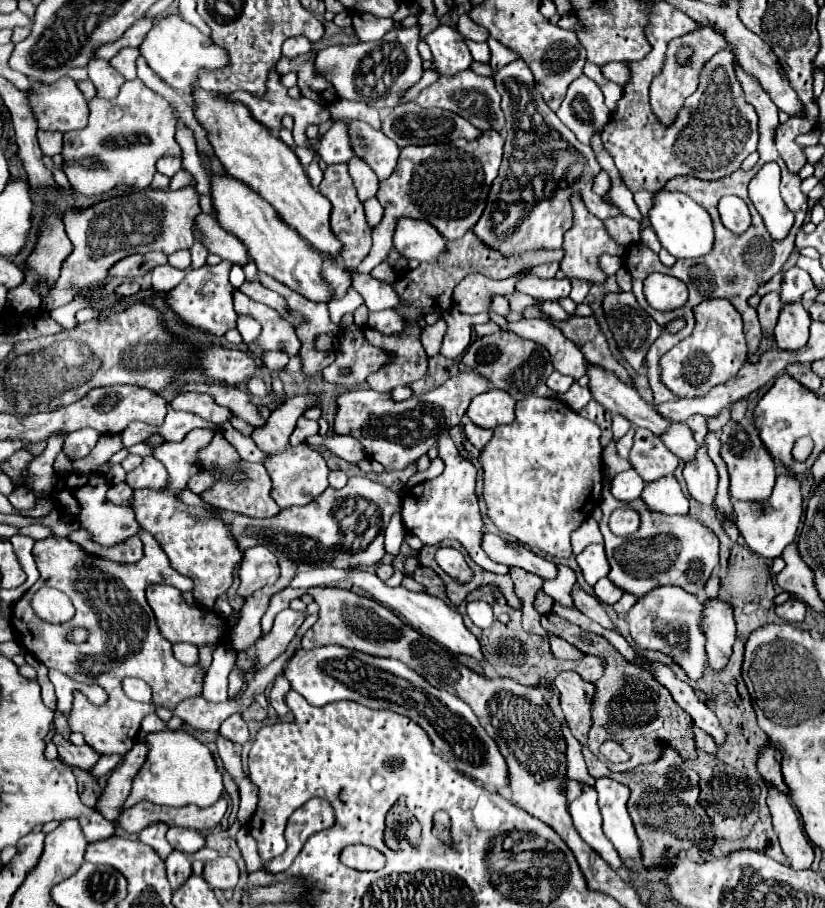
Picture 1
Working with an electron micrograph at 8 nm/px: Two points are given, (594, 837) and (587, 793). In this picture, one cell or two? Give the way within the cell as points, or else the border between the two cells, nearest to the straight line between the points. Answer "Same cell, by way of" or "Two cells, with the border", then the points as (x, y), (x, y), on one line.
Same cell, by way of (586, 818)

